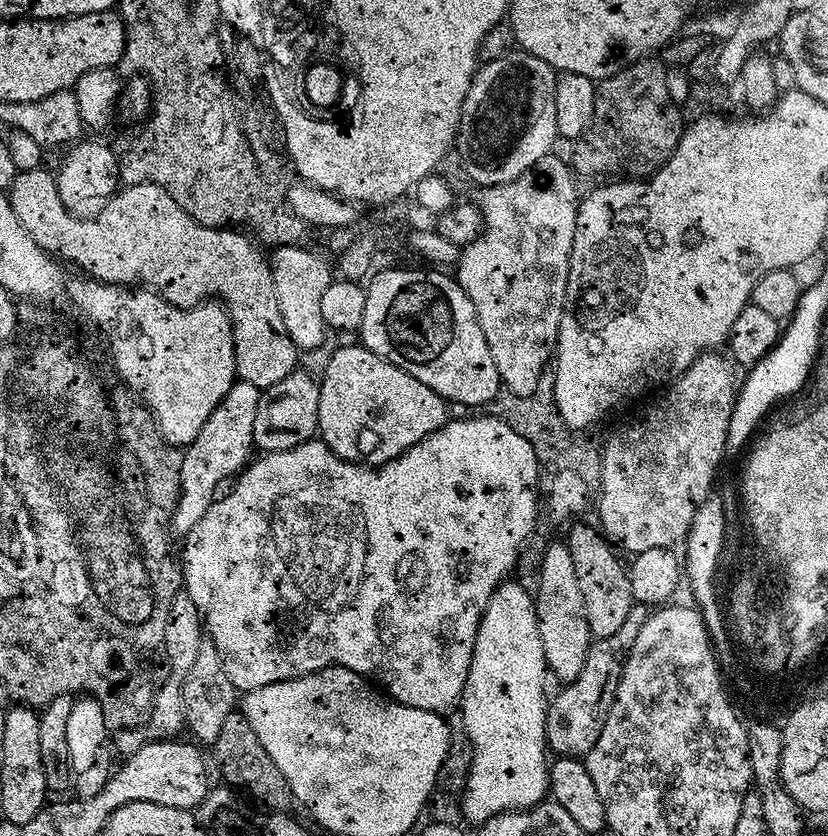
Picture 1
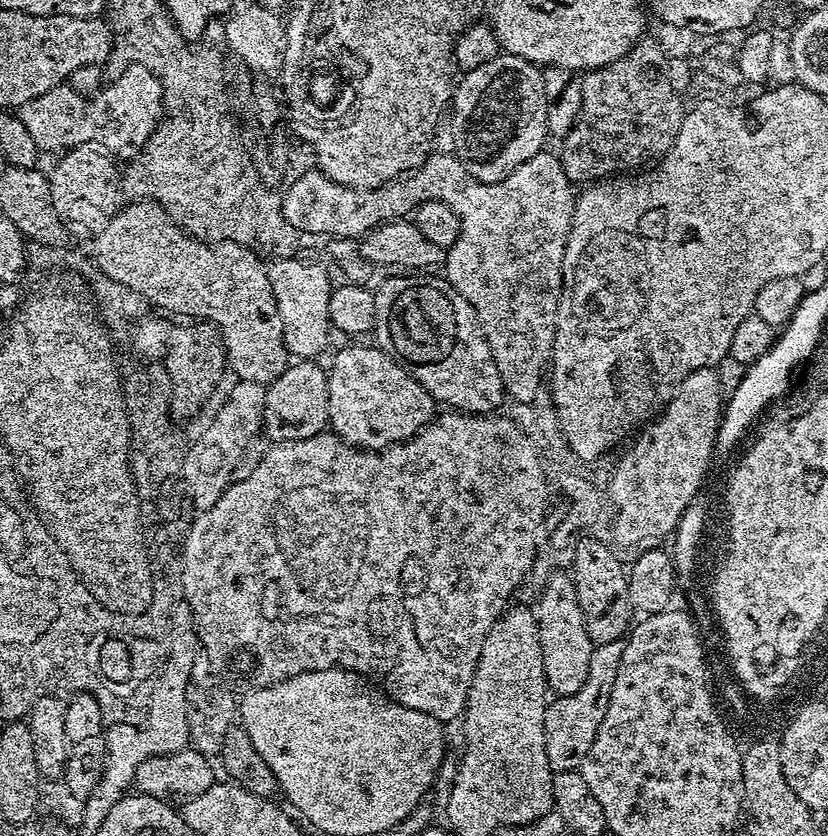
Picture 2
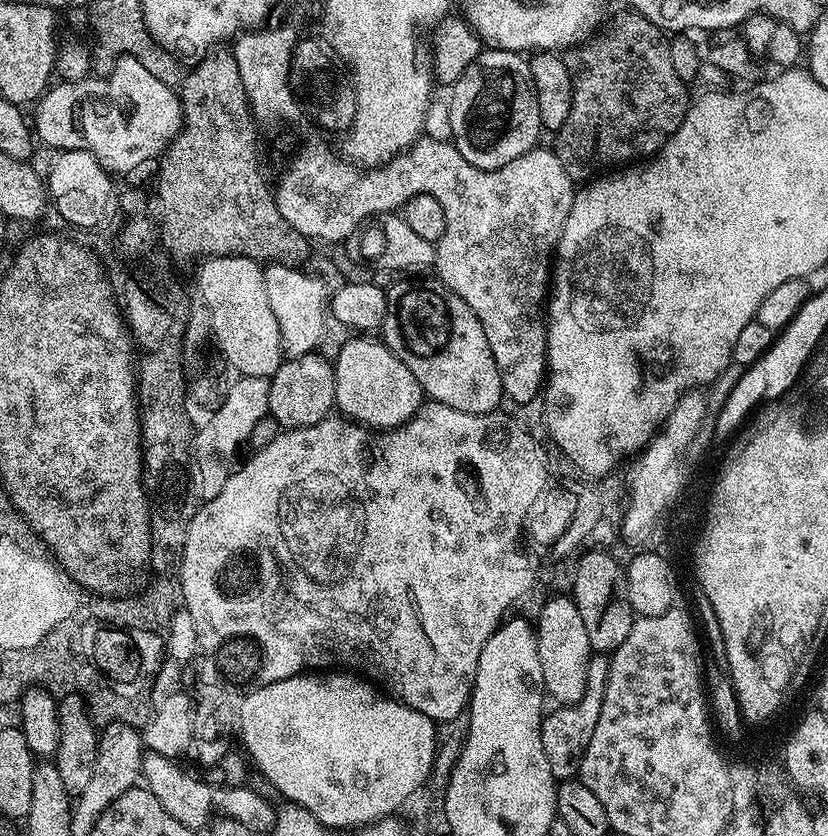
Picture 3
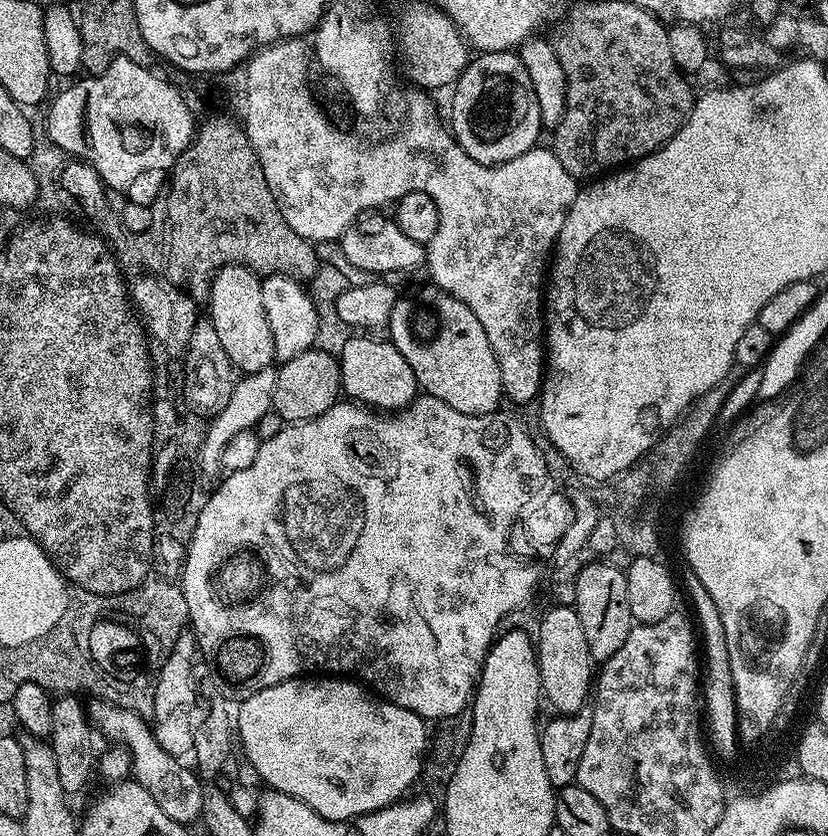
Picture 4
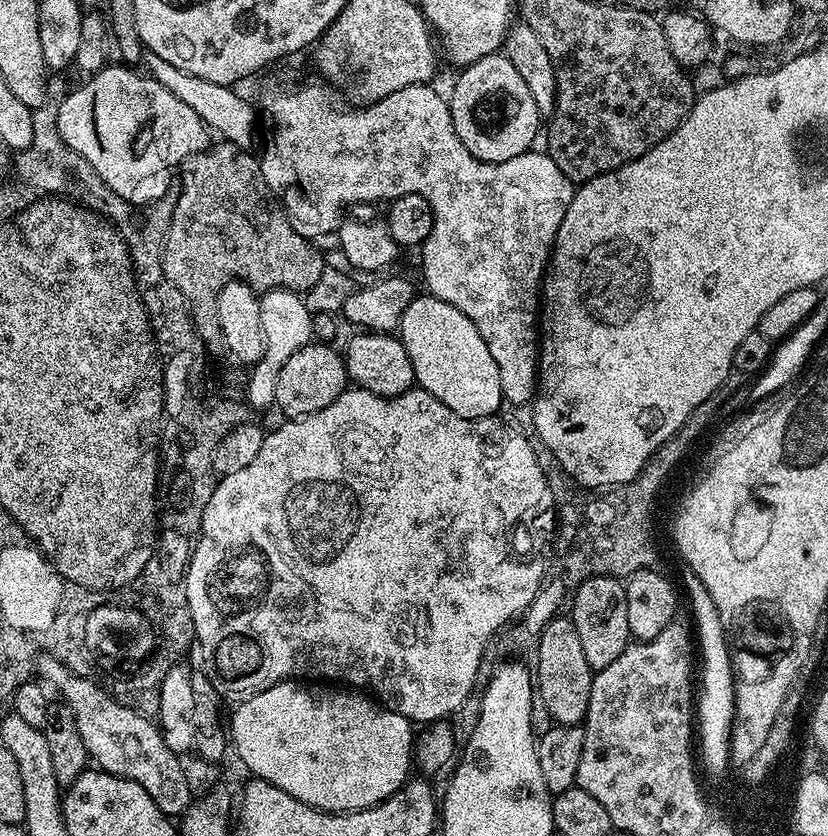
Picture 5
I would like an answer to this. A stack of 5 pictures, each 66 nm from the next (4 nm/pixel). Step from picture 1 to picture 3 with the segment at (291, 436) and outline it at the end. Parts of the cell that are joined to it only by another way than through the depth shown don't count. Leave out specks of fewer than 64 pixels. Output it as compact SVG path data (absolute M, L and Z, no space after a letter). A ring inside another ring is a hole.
M309 354L285 359L280 369L269 379L268 415L279 422L281 429L314 426L333 411L336 402L336 370L329 357L327 360L320 355Z

